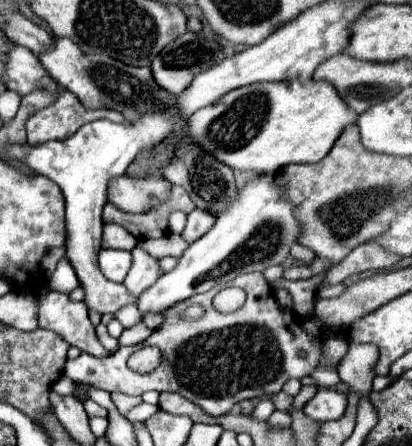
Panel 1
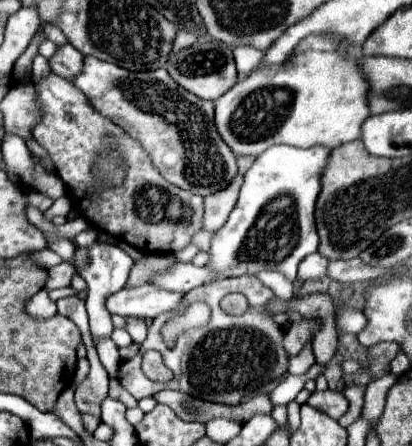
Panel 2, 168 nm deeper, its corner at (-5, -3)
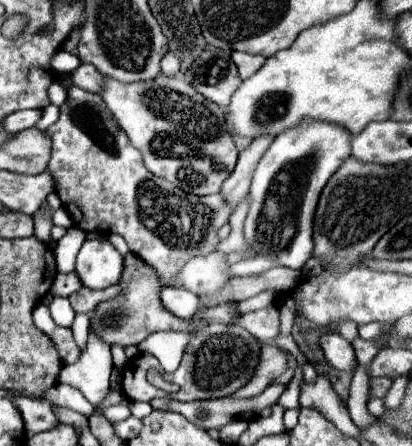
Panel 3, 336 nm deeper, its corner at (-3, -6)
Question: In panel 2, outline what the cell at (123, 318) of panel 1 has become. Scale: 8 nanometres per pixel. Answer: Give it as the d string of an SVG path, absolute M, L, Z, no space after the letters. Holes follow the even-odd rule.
M127 319L127 331L135 343L143 343L147 337L147 325L143 319Z

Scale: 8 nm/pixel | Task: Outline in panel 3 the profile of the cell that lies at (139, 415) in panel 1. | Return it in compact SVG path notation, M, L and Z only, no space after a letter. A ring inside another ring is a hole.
M55 384L51 390L45 390L45 394L41 394L43 400L55 404L55 406L63 406L63 408L71 408L79 414L85 414L85 416L91 416L91 414L97 414L97 408L91 406L85 396L73 388L73 386L65 386L65 384Z

